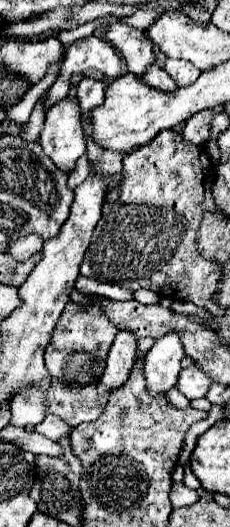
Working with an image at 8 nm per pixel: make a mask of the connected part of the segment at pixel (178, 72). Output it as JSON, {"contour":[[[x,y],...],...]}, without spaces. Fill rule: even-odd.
{"contour":[[[167,59],[165,63],[165,71],[173,77],[173,81],[179,85],[179,87],[187,87],[191,85],[193,81],[197,81],[197,77],[201,75],[201,71],[193,65],[189,65],[189,61],[177,61],[177,59]]]}

